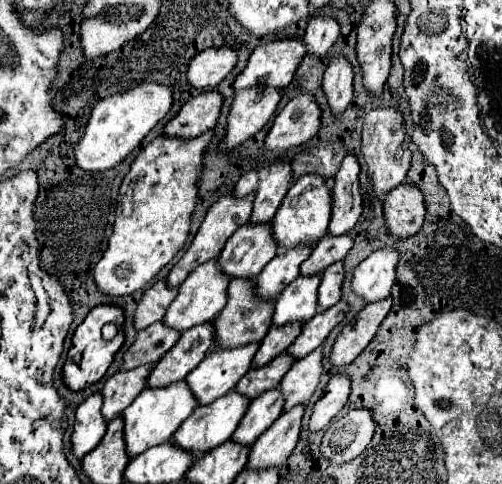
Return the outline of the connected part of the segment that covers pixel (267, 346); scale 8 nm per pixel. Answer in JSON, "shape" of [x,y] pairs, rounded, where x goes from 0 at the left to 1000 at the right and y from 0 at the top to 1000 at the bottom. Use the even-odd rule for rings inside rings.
{"shape":[[[582,667],[574,676],[570,671],[566,676],[538,676],[534,692],[518,705],[518,717],[502,742],[502,762],[526,758],[542,742],[562,733],[586,709],[586,700],[598,692],[598,680],[602,680],[602,667]]]}

